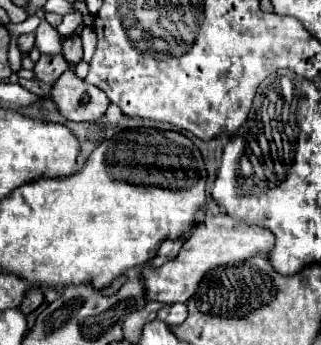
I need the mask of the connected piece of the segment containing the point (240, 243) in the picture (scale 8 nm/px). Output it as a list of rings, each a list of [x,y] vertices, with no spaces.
[[[226,213],[220,215],[206,215],[204,223],[200,223],[192,235],[184,241],[178,255],[170,261],[166,261],[162,267],[144,265],[140,269],[142,281],[144,281],[144,293],[148,301],[160,301],[166,305],[172,303],[186,303],[190,295],[194,295],[194,289],[198,289],[198,281],[206,275],[206,271],[214,269],[214,265],[224,263],[238,263],[246,257],[266,257],[270,251],[270,245],[274,245],[274,235],[268,229],[238,225],[236,221],[230,221]]]

